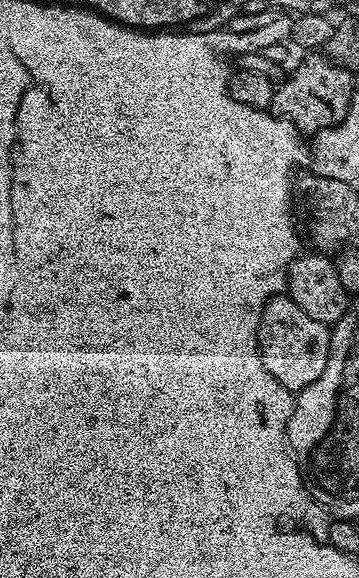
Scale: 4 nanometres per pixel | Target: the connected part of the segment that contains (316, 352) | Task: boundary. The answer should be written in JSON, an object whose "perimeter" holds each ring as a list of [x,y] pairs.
{"perimeter":[[[279,294],[267,300],[262,311],[260,326],[258,327],[258,348],[262,352],[264,366],[268,366],[268,374],[272,374],[272,378],[276,378],[276,382],[280,382],[280,386],[284,386],[290,392],[297,394],[303,388],[310,388],[312,382],[316,382],[316,378],[320,378],[320,374],[328,371],[331,362],[331,335],[331,329],[327,325],[316,322],[316,318],[304,314],[304,310],[300,310],[300,306],[296,306],[296,302],[291,296]]]}

